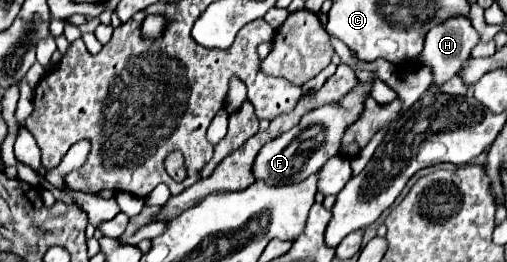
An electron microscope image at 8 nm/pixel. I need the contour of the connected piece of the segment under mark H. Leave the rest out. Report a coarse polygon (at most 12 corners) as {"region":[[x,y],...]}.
{"region":[[467,16],[427,32],[423,62],[435,84],[453,78],[479,42]]}

